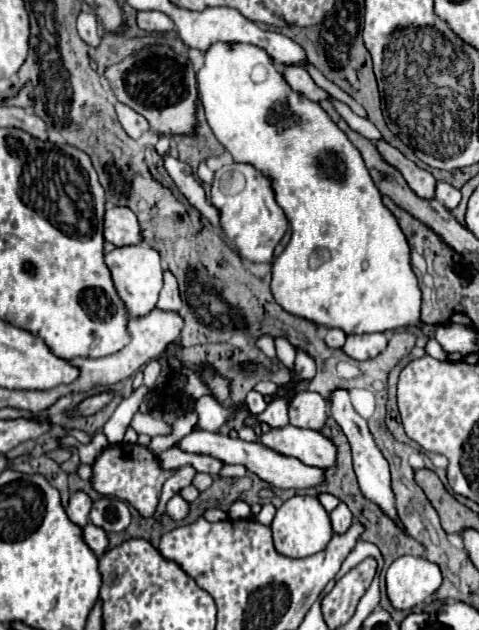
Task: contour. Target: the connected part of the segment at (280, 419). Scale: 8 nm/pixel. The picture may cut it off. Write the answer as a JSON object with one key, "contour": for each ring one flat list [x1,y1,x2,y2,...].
{"contour":[[284,387,278,389,280,399,272,401,264,413,258,415,258,421,268,423,270,427,284,427,288,425,288,391]]}

